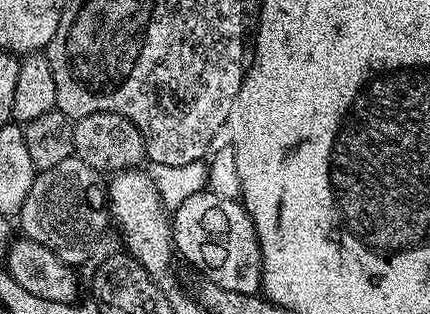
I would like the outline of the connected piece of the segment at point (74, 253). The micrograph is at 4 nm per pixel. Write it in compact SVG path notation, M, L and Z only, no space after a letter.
M74 157L61 161L61 165L53 165L53 169L38 172L33 189L29 189L29 197L25 197L25 205L21 205L17 216L23 230L20 232L55 251L62 263L86 264L91 247L109 227L107 187L104 180L102 183L99 179L102 179L100 172Z

